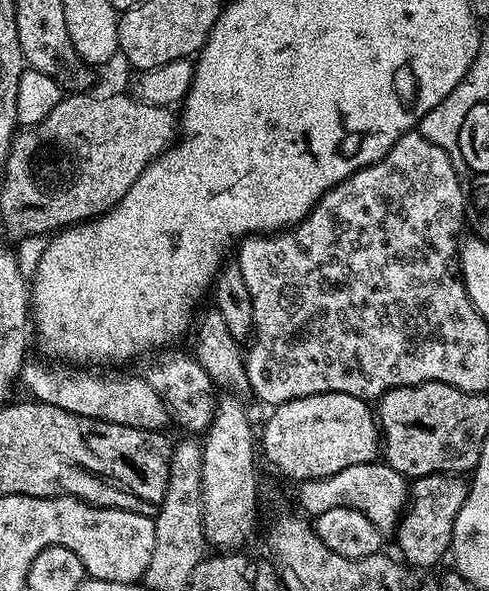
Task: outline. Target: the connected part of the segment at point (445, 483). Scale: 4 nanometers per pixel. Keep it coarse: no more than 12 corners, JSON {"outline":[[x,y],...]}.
{"outline":[[417,476],[397,525],[408,565],[448,555],[468,481]]}

